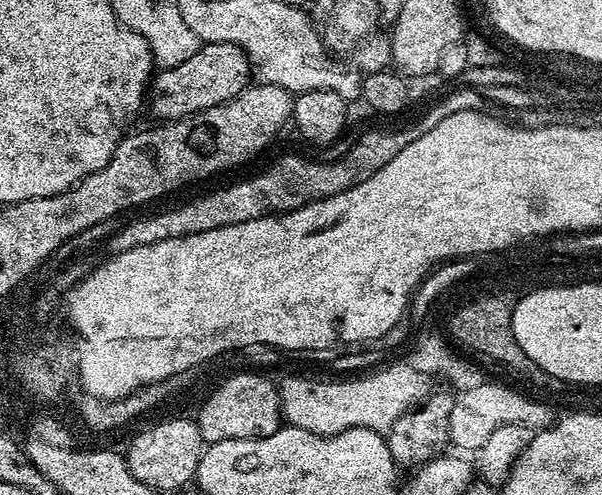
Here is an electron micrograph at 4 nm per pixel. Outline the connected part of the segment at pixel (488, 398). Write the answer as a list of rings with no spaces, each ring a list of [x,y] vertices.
[[[475,383],[470,392],[456,398],[450,415],[450,438],[463,451],[478,452],[492,433],[505,425],[525,425],[540,428],[547,422],[547,411],[539,403],[501,383]]]

